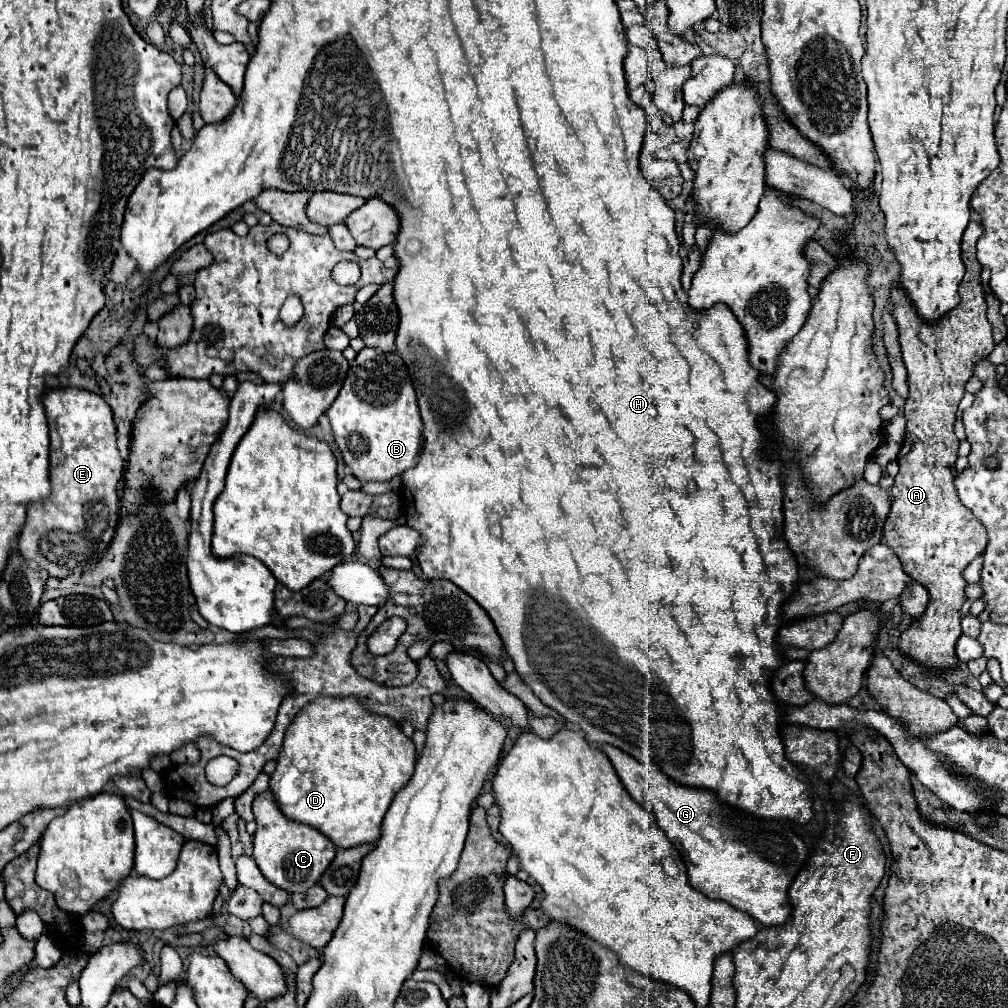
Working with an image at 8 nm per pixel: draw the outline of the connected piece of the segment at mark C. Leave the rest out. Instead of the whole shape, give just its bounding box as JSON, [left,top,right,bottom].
[253,788,337,894]

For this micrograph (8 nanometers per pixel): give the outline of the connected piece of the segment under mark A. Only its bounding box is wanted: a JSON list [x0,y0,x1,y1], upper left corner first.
[883,222,993,672]

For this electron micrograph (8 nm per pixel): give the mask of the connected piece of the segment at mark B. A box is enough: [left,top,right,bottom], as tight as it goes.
[325,348,423,482]

